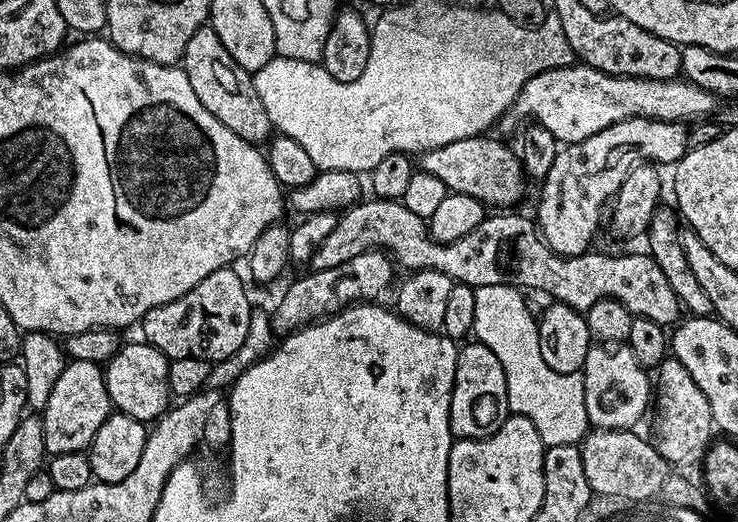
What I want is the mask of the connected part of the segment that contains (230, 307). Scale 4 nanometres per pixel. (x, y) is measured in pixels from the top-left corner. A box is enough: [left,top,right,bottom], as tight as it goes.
[142,266,252,362]

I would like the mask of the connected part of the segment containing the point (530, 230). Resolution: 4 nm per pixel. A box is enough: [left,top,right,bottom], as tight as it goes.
[310,198,682,326]

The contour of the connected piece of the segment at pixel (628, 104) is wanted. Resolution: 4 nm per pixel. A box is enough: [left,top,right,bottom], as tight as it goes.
[514,62,718,145]

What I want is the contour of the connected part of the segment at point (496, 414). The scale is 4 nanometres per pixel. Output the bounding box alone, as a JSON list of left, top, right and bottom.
[450,342,510,440]

